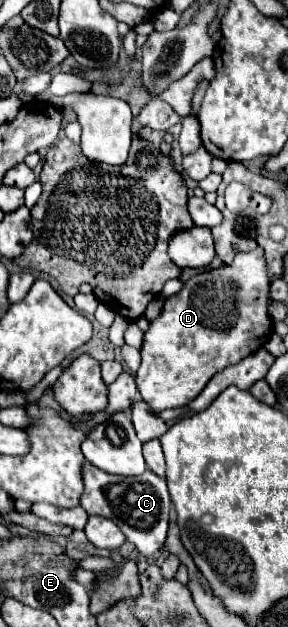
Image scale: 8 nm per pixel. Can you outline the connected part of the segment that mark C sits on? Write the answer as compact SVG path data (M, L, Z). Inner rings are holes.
M84 463L82 483L84 491L80 505L88 515L102 515L112 519L122 529L126 539L134 543L136 549L146 557L152 557L162 549L170 521L170 495L162 477L154 475L152 471L146 471L138 477L118 477L98 471L98 467L90 463Z

